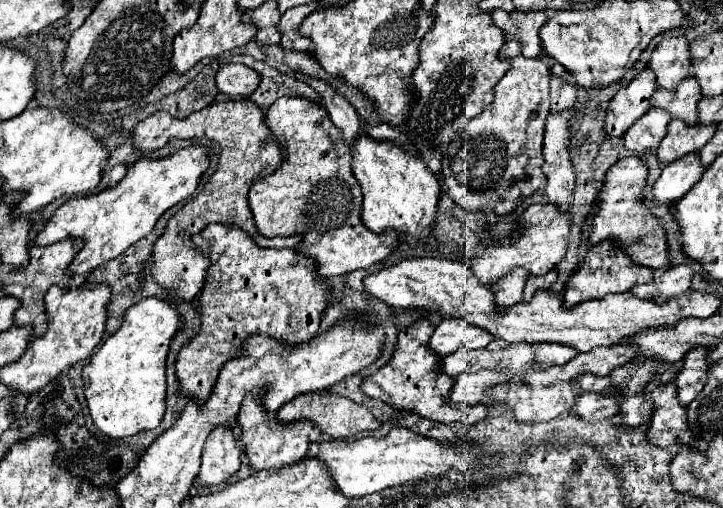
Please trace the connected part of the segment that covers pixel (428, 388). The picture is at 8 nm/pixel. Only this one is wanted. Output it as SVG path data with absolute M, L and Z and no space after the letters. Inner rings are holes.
M419 320L411 324L409 328L401 330L397 336L397 344L393 350L391 360L379 368L375 374L363 380L361 392L367 394L369 398L379 398L389 406L395 406L399 410L415 412L423 418L441 422L441 424L453 424L453 422L463 422L463 424L475 424L487 416L487 408L477 404L477 406L451 406L449 400L449 390L453 386L453 380L439 370L439 358L431 354L427 342L431 338L431 324L427 320Z

